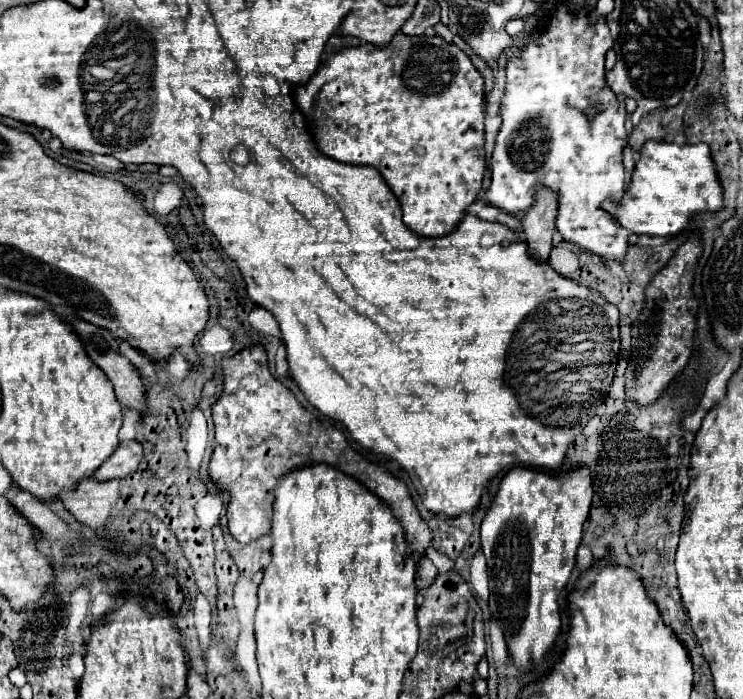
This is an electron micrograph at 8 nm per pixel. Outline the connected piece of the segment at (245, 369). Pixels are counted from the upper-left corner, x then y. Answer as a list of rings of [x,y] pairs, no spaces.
[[[262,345],[244,347],[234,357],[222,359],[222,371],[224,391],[212,405],[216,445],[208,465],[208,477],[230,497],[228,529],[236,541],[250,543],[270,533],[272,489],[276,487],[278,477],[304,463],[330,463],[362,481],[372,493],[384,499],[400,519],[408,541],[412,541],[410,551],[418,555],[426,553],[432,545],[432,533],[418,515],[408,487],[394,479],[386,469],[374,467],[362,455],[354,453],[338,429],[320,427],[320,421],[298,403],[292,391],[270,375],[266,349]]]

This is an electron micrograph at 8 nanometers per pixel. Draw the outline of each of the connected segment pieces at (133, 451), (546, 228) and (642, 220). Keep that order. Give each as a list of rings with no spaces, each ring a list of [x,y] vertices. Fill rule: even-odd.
[[[120,441],[120,447],[100,465],[100,469],[94,473],[98,481],[108,481],[108,479],[122,479],[130,473],[134,473],[144,457],[144,447],[142,443],[134,441]]]
[[[540,185],[540,189],[536,189],[536,201],[532,203],[532,209],[528,209],[528,213],[524,213],[522,217],[524,239],[528,243],[530,255],[536,261],[546,261],[552,249],[558,199],[560,197],[556,195],[556,191]]]
[[[648,141],[640,151],[632,183],[620,205],[604,203],[624,229],[636,235],[672,237],[688,227],[700,213],[718,213],[724,207],[724,189],[716,171],[716,163],[706,143],[676,145],[666,141]]]

